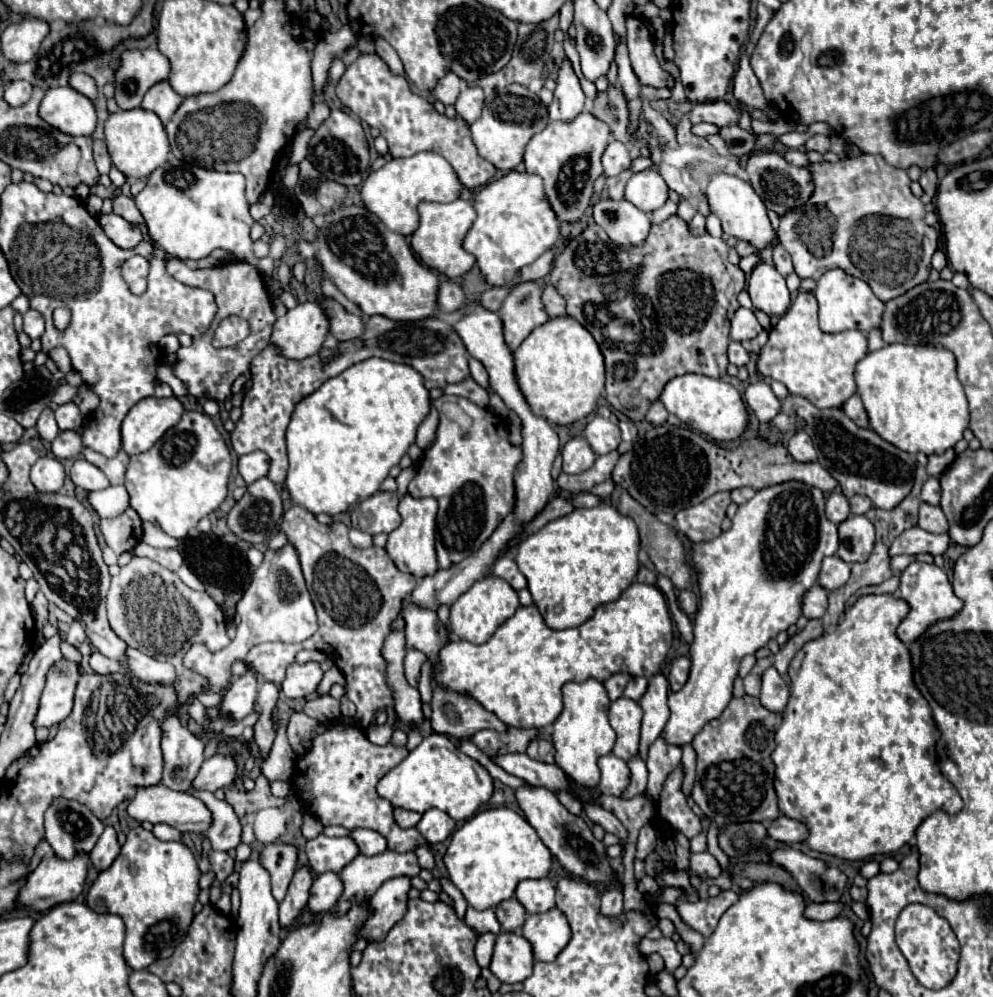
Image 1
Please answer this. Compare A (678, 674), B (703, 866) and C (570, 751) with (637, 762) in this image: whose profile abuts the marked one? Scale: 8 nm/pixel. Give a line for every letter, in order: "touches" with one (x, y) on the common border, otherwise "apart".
A: apart
B: apart
C: apart

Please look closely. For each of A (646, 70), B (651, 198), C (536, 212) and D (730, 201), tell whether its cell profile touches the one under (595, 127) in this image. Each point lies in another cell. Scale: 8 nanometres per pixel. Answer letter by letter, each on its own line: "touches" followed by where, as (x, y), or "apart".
A: apart
B: apart
C: touches (545, 195)
D: apart

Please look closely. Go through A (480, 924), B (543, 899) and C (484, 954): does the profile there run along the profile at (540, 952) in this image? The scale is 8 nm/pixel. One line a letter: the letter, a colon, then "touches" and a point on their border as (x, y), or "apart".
A: apart
B: touches (540, 912)
C: apart

